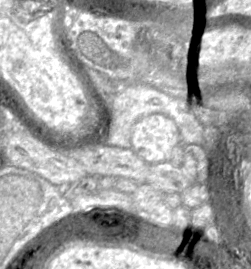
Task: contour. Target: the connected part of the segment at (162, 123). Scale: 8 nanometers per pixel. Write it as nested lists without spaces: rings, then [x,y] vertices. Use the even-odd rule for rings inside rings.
[[[154,113],[139,119],[132,126],[131,149],[149,165],[168,161],[178,144],[178,127],[166,115]]]

